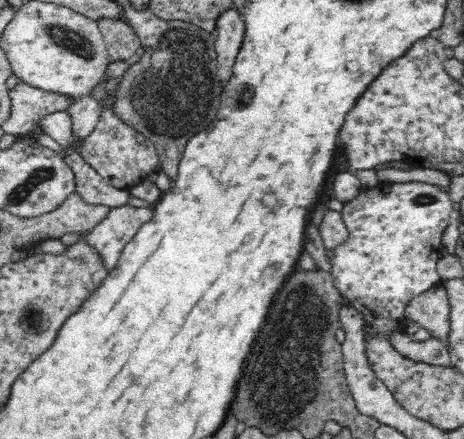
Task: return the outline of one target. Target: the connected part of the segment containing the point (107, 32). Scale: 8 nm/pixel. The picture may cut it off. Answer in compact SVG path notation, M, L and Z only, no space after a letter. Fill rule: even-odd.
M101 20L98 23L109 55L109 63L136 59L135 53L141 43L132 27L126 22L110 20Z

